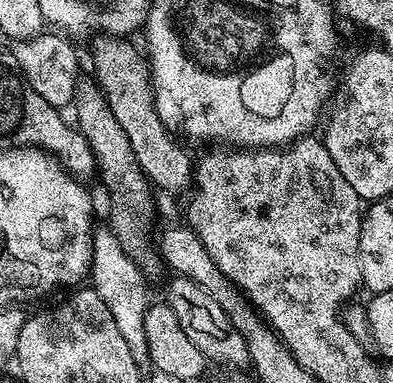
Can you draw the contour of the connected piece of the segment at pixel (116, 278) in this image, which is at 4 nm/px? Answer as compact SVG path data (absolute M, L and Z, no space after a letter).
M97 228L92 235L92 268L90 285L96 294L110 307L110 315L114 315L114 323L118 323L118 331L122 339L126 339L126 347L130 347L130 355L134 355L134 363L141 367L149 364L148 348L146 347L146 319L144 311L144 280L146 274L136 260L122 247L111 228Z

